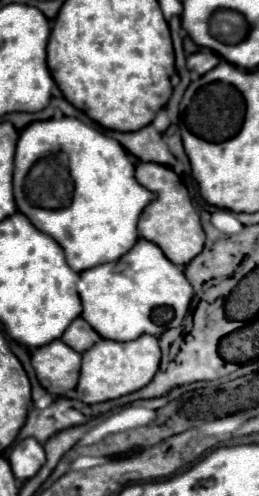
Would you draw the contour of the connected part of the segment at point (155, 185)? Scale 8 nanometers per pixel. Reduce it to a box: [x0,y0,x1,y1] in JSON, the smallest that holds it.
[136,164,204,266]

